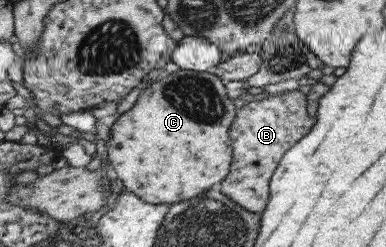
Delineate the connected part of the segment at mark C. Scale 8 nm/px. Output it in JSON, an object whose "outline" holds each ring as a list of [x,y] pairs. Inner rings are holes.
{"outline":[[[178,69],[173,73],[163,73],[139,93],[130,109],[113,121],[106,145],[109,164],[122,185],[144,203],[169,207],[194,199],[211,189],[213,183],[220,183],[229,173],[232,147],[228,131],[235,112],[224,84],[209,71]]]}

